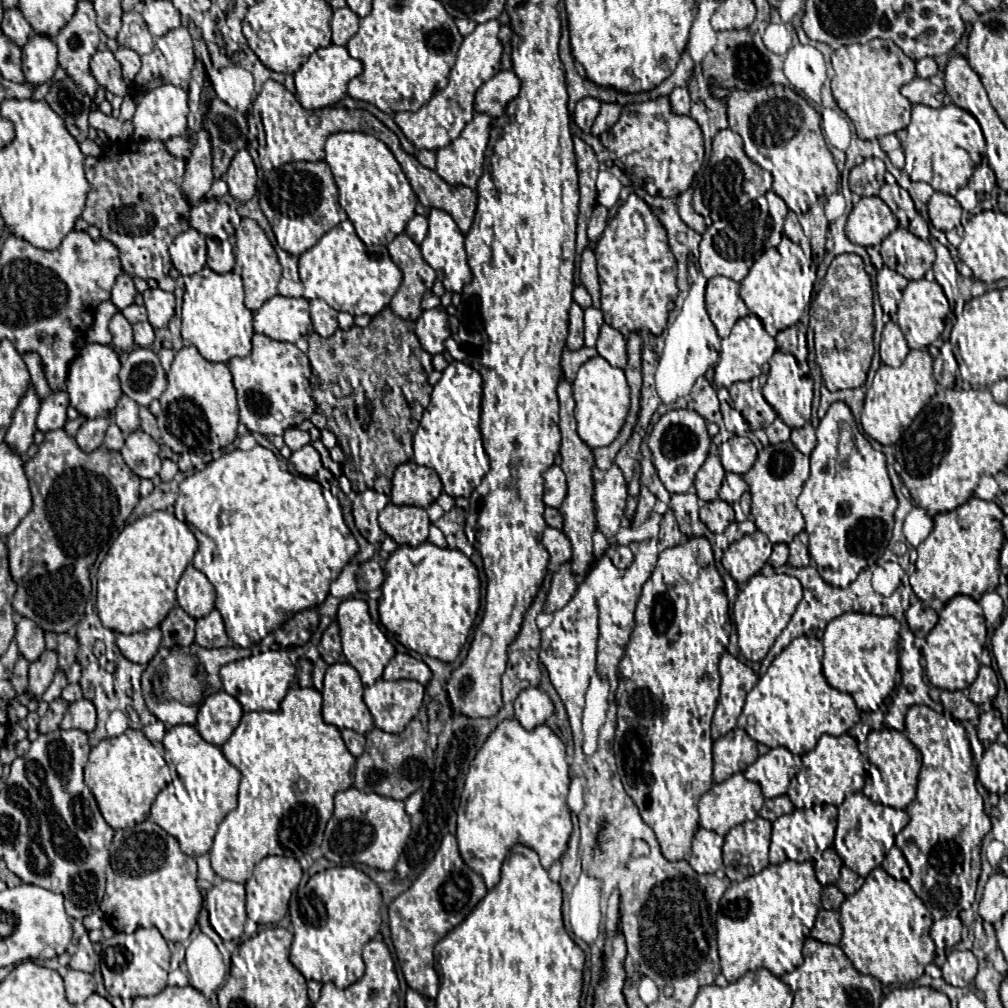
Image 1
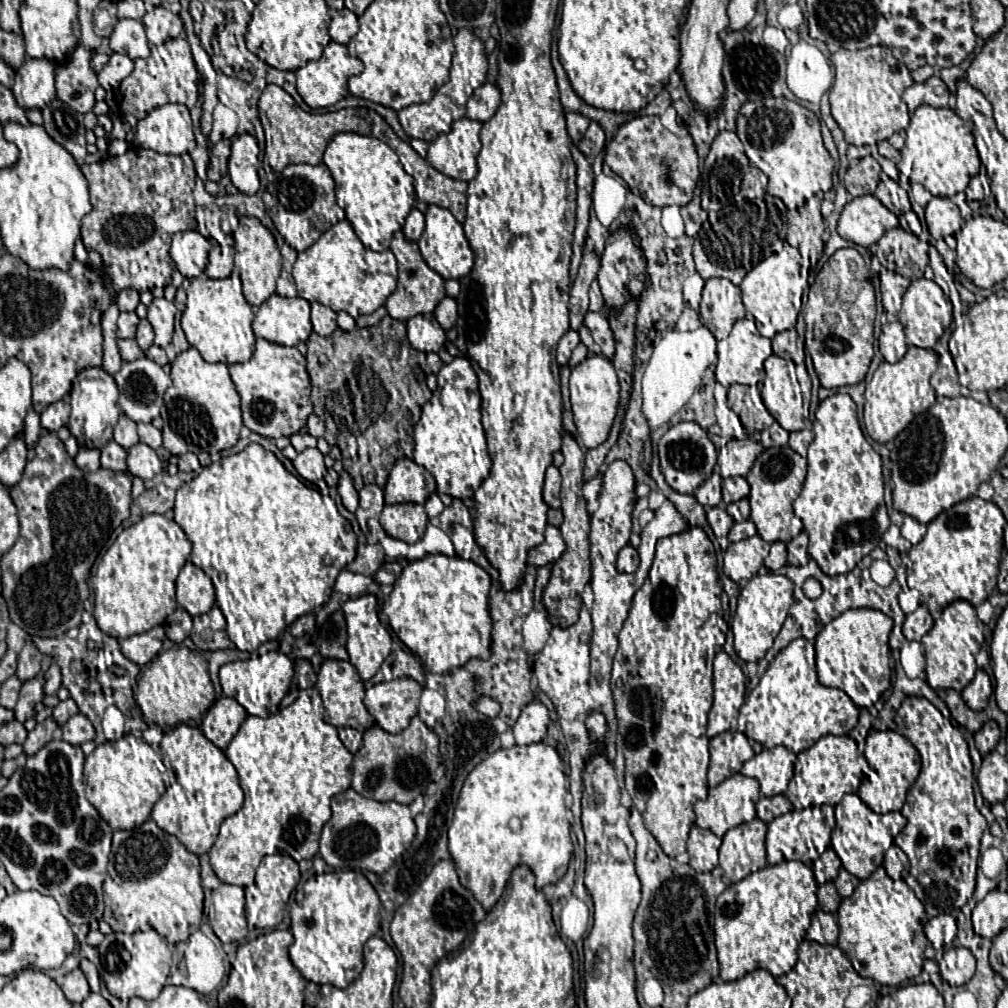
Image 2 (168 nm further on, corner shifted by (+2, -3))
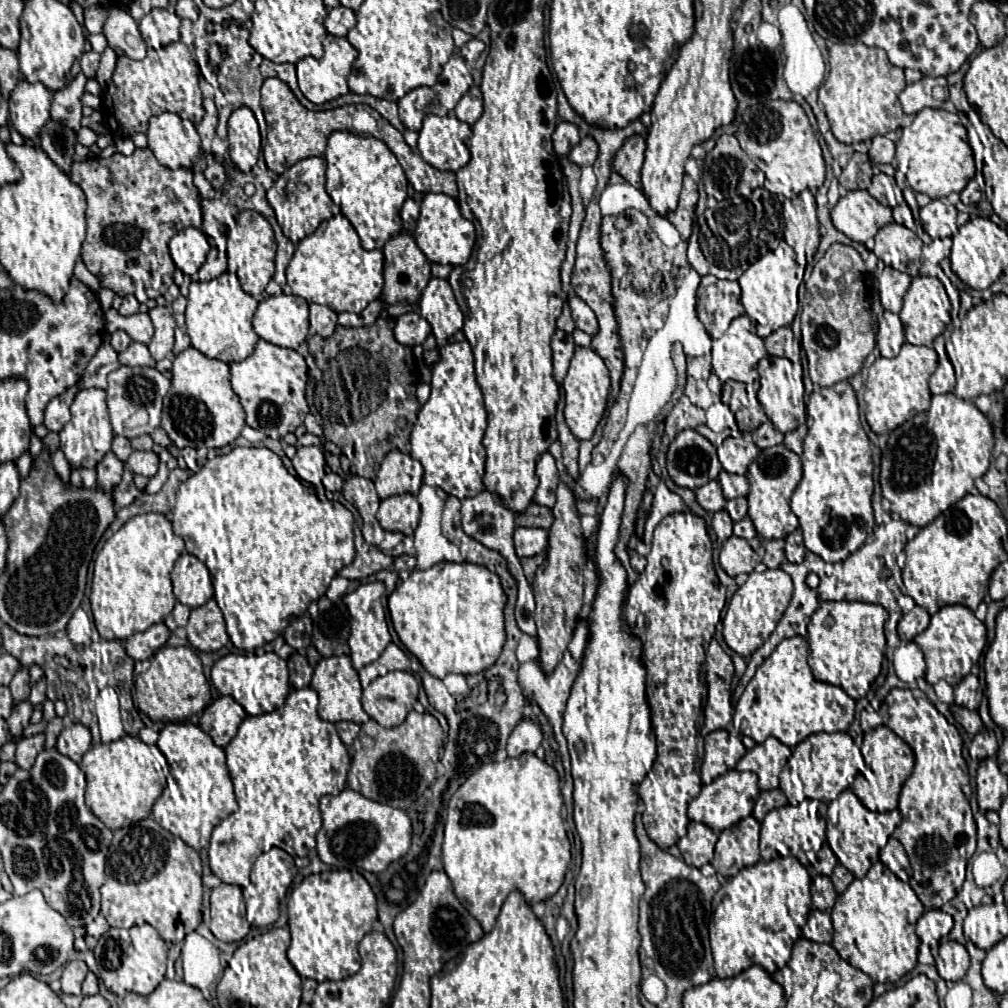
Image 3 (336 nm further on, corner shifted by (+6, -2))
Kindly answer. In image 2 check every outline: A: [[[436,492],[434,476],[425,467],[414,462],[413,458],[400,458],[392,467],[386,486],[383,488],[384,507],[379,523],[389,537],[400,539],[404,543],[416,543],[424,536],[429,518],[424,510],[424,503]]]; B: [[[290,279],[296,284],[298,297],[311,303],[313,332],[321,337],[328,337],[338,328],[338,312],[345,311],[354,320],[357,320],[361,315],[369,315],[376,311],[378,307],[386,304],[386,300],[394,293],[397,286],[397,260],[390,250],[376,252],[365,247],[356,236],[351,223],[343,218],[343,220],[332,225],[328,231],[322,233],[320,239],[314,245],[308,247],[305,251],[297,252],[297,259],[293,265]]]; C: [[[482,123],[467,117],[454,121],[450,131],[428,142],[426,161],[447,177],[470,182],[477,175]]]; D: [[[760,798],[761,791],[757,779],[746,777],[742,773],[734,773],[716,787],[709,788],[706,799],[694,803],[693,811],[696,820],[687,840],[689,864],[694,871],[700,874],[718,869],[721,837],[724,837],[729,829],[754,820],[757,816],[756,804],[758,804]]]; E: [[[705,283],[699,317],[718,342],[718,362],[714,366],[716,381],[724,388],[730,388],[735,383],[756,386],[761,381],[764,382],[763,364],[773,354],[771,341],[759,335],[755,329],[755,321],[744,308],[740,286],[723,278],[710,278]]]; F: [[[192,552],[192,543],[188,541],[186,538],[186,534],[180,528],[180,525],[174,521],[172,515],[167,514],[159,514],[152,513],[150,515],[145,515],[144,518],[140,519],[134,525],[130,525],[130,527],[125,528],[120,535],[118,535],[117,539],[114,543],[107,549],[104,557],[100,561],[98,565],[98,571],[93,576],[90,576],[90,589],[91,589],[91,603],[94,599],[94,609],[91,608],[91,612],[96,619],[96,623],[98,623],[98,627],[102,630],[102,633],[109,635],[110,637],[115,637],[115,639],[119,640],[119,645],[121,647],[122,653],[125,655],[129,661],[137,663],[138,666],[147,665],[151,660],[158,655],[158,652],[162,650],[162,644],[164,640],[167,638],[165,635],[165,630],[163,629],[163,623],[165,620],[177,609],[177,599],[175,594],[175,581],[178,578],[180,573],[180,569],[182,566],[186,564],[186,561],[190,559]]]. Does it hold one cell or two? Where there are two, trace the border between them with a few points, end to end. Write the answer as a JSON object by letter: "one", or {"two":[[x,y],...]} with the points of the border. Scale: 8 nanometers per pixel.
{"A":{"two":[[385,504],[396,502],[418,502],[423,504]]},"B":{"two":[[311,303],[315,301],[321,302],[336,314]]},"C":"one","D":{"two":[[695,823],[702,828],[709,828],[720,837]]},"E":{"two":[[748,315],[740,318],[732,326],[727,336],[717,341]]},"F":{"two":[[162,626],[156,625],[144,632],[132,634],[119,640]]}}

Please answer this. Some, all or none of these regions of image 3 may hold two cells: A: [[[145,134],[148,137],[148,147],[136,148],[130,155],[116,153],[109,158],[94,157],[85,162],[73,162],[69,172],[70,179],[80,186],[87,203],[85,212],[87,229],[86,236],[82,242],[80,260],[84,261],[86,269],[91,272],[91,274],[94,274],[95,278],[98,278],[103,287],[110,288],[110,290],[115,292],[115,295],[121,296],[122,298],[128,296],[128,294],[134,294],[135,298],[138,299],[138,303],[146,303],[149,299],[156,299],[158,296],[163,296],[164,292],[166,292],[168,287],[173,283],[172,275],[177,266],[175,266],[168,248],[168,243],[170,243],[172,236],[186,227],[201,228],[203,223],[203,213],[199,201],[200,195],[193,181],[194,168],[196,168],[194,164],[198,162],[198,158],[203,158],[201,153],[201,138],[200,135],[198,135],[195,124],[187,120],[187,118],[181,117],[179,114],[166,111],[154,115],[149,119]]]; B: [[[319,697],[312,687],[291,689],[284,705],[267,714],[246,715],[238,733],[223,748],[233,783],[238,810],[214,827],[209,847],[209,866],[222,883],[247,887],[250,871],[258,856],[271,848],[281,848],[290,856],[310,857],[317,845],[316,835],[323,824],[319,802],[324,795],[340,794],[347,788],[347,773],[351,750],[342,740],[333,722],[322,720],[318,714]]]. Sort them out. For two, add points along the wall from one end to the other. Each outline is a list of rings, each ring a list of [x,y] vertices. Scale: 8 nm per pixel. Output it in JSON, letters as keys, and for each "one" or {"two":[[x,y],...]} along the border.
{"A":{"two":[[146,147],[159,163],[167,167],[190,168],[193,170]]},"B":"one"}

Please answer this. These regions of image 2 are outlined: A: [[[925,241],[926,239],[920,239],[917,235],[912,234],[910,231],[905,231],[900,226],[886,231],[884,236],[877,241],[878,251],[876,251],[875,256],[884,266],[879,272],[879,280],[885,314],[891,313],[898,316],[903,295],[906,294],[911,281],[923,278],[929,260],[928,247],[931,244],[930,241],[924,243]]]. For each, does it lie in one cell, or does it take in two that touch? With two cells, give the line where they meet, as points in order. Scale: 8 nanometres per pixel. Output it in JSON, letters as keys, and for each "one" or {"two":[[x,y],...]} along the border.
{"A":{"two":[[884,267],[893,269],[911,280]]}}

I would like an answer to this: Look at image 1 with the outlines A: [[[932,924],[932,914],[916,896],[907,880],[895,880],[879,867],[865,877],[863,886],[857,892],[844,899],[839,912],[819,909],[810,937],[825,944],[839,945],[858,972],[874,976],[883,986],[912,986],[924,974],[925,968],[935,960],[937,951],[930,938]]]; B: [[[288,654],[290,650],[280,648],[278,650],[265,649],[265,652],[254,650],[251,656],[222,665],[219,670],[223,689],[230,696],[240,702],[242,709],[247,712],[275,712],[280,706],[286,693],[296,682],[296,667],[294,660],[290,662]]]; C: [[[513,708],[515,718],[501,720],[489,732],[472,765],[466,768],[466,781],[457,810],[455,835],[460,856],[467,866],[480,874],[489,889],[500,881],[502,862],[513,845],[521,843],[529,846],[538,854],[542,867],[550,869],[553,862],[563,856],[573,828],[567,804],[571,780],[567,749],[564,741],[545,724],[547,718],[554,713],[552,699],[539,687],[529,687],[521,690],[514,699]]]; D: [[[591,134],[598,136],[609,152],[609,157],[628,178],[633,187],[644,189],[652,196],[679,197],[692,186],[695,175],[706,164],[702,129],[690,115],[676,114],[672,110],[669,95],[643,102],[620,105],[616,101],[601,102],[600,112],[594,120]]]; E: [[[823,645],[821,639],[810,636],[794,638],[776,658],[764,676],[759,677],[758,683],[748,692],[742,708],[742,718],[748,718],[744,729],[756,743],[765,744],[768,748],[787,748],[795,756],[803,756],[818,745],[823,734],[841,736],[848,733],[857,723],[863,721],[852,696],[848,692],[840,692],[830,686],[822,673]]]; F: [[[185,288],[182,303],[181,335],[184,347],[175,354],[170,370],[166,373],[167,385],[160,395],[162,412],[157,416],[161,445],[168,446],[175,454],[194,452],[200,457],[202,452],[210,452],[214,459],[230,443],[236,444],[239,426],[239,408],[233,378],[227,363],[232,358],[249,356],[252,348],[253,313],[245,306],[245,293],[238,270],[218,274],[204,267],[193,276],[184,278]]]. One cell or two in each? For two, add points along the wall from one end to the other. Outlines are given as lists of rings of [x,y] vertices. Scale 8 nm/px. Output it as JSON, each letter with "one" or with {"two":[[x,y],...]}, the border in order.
{"A":{"two":[[839,912],[838,916],[842,931],[839,944]]},"B":"one","C":{"two":[[515,716],[528,729],[539,723],[544,724]]},"D":{"two":[[623,105],[616,121],[599,137]]},"E":"one","F":{"two":[[185,344],[191,344],[209,361],[226,363]]}}

